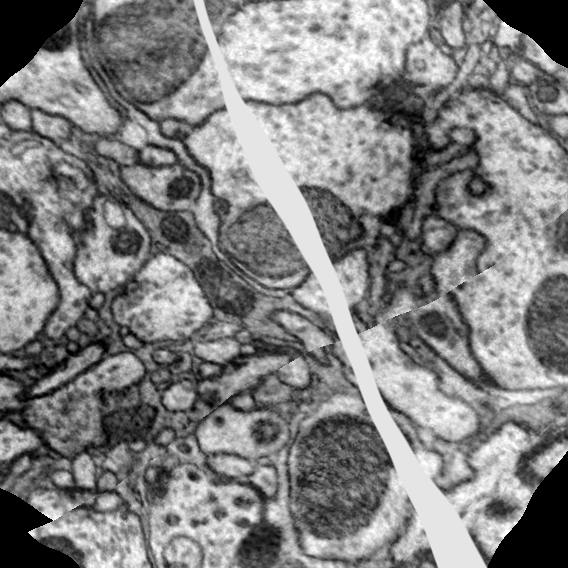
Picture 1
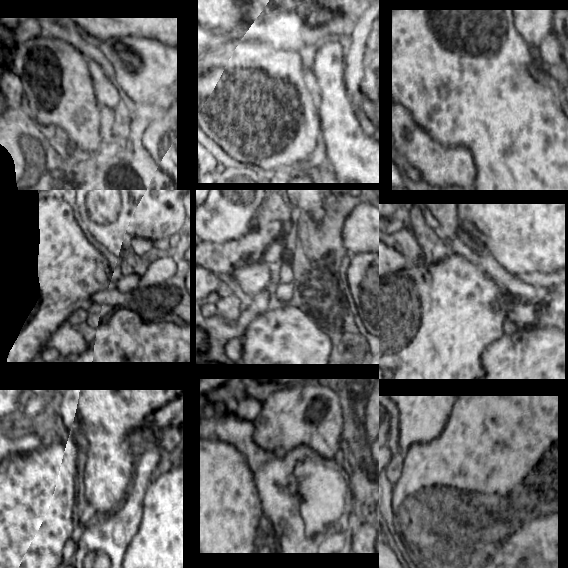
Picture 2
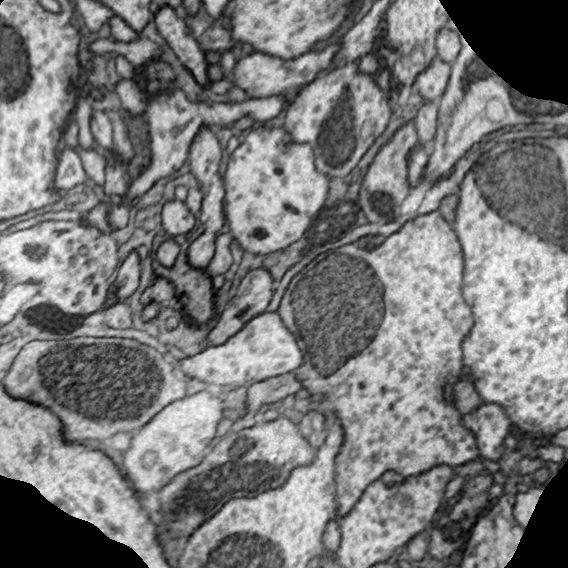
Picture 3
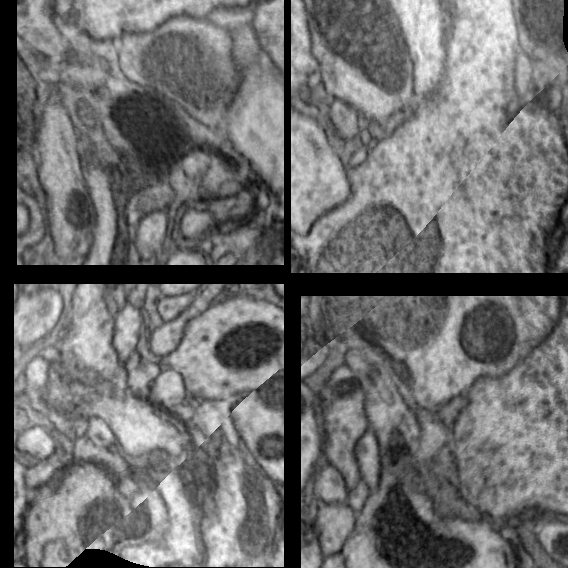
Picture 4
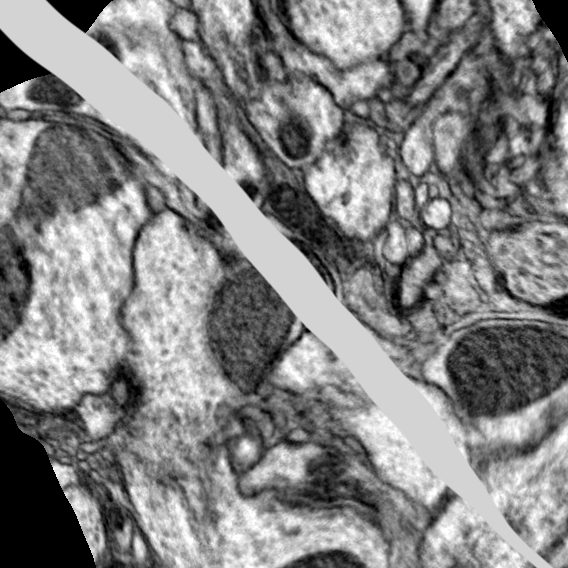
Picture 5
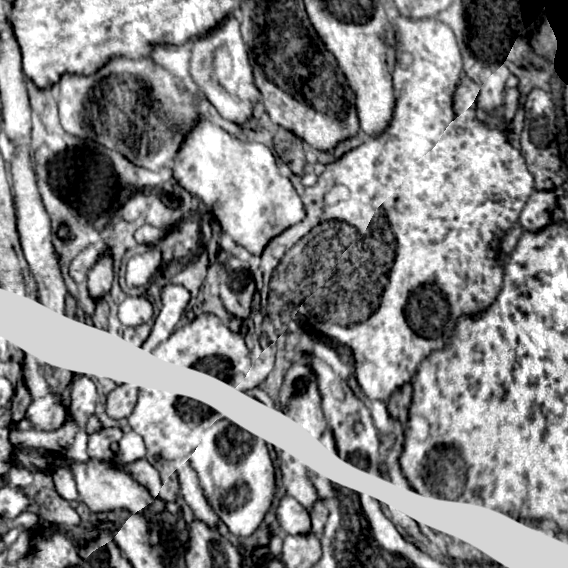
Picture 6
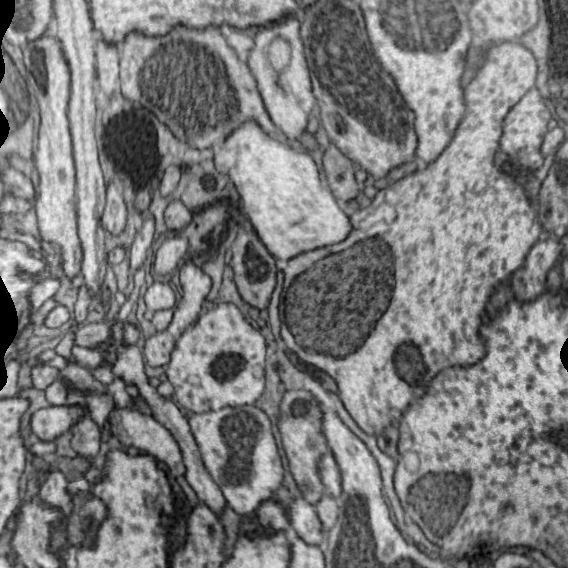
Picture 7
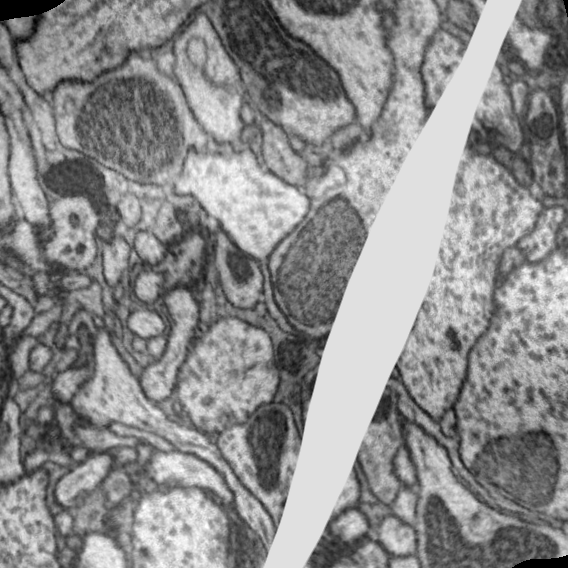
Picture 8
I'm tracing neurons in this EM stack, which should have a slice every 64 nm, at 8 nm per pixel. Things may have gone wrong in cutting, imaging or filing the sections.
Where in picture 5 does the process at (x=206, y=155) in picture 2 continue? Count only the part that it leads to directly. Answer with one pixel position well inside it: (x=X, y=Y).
(x=500, y=301)

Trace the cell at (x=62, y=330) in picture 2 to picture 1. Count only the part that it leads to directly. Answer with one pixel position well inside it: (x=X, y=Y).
(x=83, y=467)

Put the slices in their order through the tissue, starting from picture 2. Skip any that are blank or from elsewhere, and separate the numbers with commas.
2, 1, 5, 3, 8, 7, 6, 4

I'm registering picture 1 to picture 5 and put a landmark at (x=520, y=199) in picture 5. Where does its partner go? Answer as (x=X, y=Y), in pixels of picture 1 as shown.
(x=130, y=500)

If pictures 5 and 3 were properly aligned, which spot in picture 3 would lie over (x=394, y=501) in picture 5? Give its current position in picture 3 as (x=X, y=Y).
(x=183, y=486)

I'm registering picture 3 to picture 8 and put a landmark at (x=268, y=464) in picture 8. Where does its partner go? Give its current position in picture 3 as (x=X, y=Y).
(x=349, y=102)

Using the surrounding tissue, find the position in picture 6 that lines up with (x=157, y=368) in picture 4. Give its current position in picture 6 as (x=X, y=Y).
(x=119, y=431)

